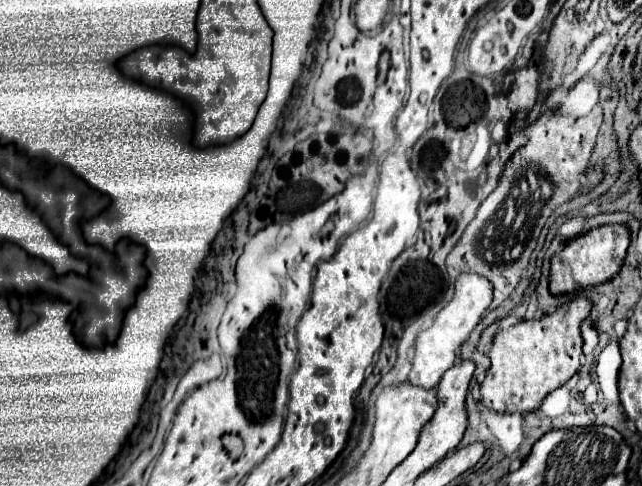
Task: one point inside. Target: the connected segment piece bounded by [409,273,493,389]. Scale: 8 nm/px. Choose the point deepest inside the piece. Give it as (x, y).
(435, 348)

